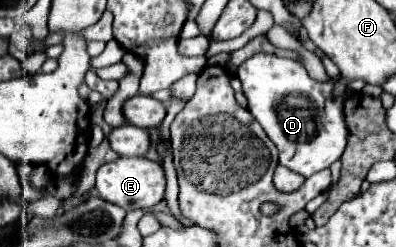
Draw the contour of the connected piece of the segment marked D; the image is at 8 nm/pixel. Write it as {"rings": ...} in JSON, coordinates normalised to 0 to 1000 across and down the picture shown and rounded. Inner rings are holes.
{"rings":[[[646,215],[616,247],[601,271],[596,312],[606,320],[611,368],[626,401],[626,449],[697,587],[707,668],[763,717],[783,717],[813,684],[828,684],[864,636],[879,522],[864,449],[869,393],[838,401],[843,320],[828,336],[803,336],[783,320],[763,255],[677,215]]]}

